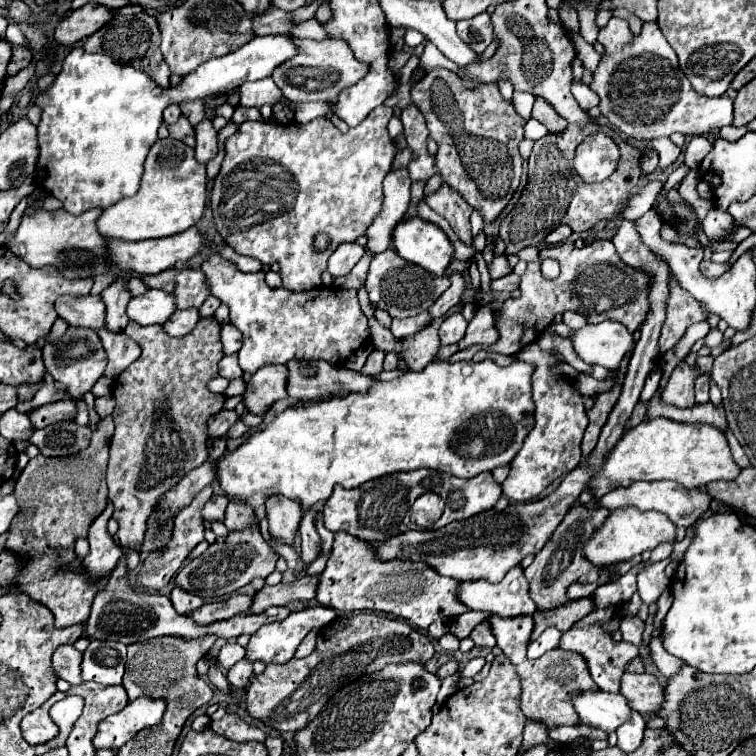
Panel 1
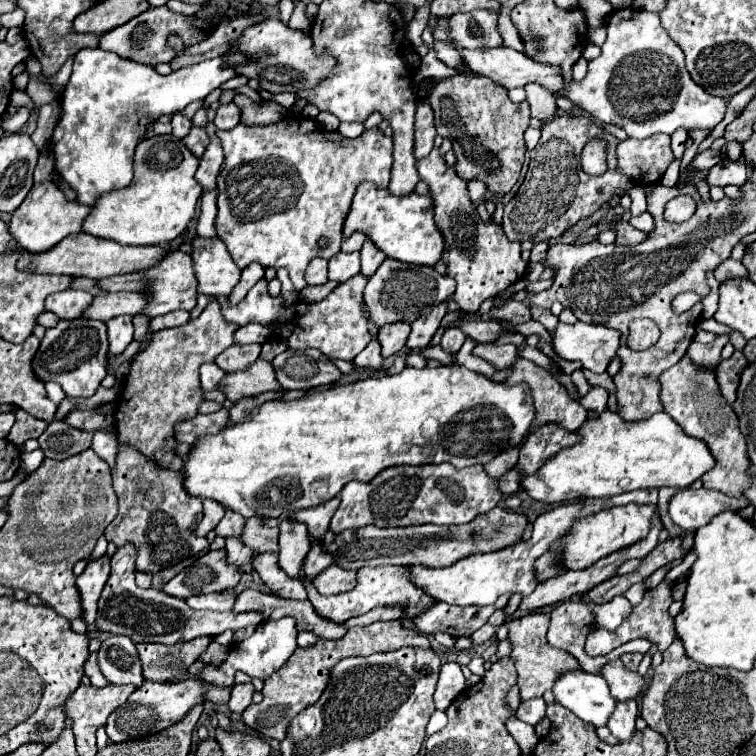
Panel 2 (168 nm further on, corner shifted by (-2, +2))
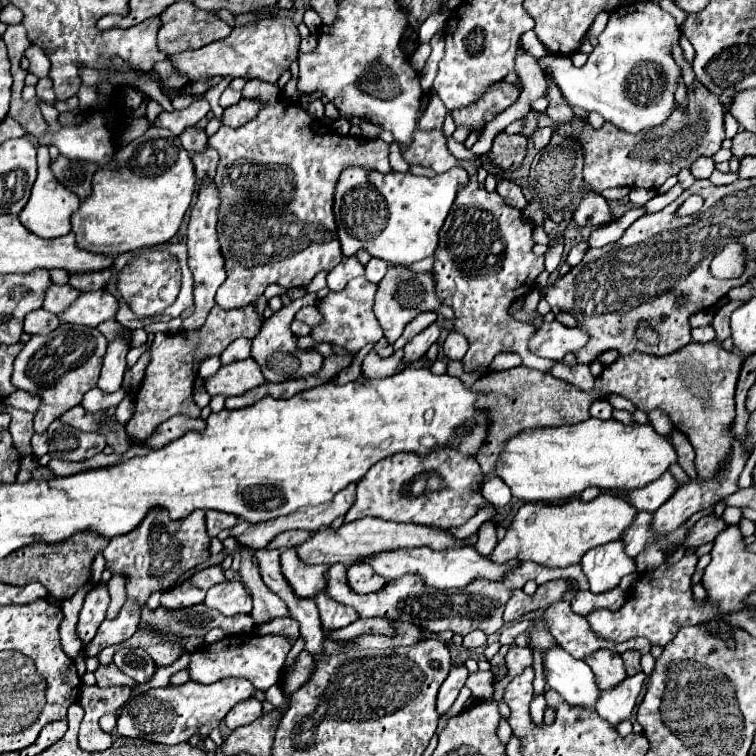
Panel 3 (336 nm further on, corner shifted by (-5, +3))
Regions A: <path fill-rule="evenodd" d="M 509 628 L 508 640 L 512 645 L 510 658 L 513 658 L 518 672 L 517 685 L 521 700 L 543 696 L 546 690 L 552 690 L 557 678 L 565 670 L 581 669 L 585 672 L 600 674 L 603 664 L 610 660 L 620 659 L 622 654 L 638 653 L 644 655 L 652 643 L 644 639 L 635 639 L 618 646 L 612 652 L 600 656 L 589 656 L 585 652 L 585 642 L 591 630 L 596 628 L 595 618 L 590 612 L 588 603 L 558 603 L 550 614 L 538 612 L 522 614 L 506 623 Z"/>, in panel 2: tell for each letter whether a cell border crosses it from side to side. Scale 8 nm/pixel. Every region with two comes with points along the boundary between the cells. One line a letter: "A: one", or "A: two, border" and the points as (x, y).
A: two, border (550, 614), (545, 634), (546, 639), (553, 646), (564, 649), (576, 660), (580, 668)

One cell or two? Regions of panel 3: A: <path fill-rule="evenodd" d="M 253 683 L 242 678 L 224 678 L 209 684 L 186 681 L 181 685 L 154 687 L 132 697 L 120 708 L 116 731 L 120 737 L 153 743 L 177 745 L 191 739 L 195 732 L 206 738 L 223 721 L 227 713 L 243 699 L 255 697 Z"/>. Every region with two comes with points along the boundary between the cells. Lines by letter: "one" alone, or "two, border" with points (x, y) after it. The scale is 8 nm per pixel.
A: one

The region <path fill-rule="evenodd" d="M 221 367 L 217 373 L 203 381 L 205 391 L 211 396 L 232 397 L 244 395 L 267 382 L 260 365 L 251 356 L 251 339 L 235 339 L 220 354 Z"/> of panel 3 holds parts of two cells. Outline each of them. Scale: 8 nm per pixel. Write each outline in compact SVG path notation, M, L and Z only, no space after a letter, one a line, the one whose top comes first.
M242 337L230 343L230 346L220 354L220 361L223 364L229 364L249 357L251 357L251 339Z
M251 356L229 364L222 363L217 373L204 380L203 384L211 396L223 395L228 398L244 395L246 391L260 387L264 382L267 380L260 365Z

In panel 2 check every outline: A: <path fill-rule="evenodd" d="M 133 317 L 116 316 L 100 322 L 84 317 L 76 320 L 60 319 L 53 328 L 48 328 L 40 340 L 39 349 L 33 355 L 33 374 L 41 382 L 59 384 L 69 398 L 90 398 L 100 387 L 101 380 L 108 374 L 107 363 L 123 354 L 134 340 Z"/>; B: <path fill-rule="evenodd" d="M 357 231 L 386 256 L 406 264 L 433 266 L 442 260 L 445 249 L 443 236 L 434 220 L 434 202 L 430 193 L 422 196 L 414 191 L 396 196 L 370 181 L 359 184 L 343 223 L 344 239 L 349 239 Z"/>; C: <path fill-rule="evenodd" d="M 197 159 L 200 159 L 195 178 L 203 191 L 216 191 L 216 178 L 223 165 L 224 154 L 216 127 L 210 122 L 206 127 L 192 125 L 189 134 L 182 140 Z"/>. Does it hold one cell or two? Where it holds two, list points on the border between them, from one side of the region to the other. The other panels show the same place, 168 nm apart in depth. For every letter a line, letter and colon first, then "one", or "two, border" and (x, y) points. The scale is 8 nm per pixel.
A: two, border (105, 322), (108, 341), (107, 359), (109, 361)
B: one
C: two, border (204, 127), (209, 143), (201, 158)

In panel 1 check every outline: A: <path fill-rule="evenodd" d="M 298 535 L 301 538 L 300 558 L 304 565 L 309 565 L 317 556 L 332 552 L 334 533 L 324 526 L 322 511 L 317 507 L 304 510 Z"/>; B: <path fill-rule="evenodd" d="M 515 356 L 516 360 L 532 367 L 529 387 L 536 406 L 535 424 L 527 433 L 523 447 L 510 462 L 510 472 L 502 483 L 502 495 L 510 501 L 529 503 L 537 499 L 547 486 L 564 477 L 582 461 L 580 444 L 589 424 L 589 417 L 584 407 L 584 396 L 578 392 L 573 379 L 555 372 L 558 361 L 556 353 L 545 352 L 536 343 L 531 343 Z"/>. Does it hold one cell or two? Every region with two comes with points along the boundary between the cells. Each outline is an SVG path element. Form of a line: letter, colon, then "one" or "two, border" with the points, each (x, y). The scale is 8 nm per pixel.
A: two, border (319, 509), (314, 521), (315, 529), (319, 536), (318, 555)
B: one

